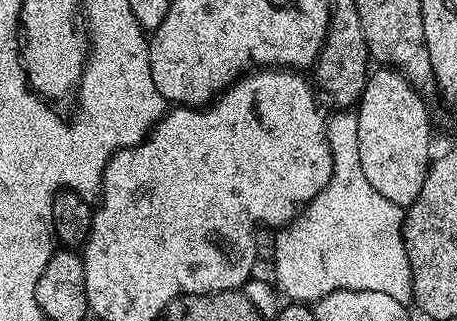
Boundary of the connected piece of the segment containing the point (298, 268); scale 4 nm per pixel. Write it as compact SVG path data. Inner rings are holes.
M337 110L334 113L334 116L330 115L327 120L329 149L333 159L333 173L329 185L276 233L273 259L254 260L251 277L261 284L269 284L277 276L278 286L293 302L316 302L339 290L379 290L379 294L391 294L391 298L396 300L412 301L411 274L405 270L400 276L395 265L385 264L385 260L398 260L401 266L408 265L403 238L405 213L395 202L390 202L383 198L383 194L376 192L371 182L367 182L367 174L363 174L363 165L359 162L359 122L356 111Z

